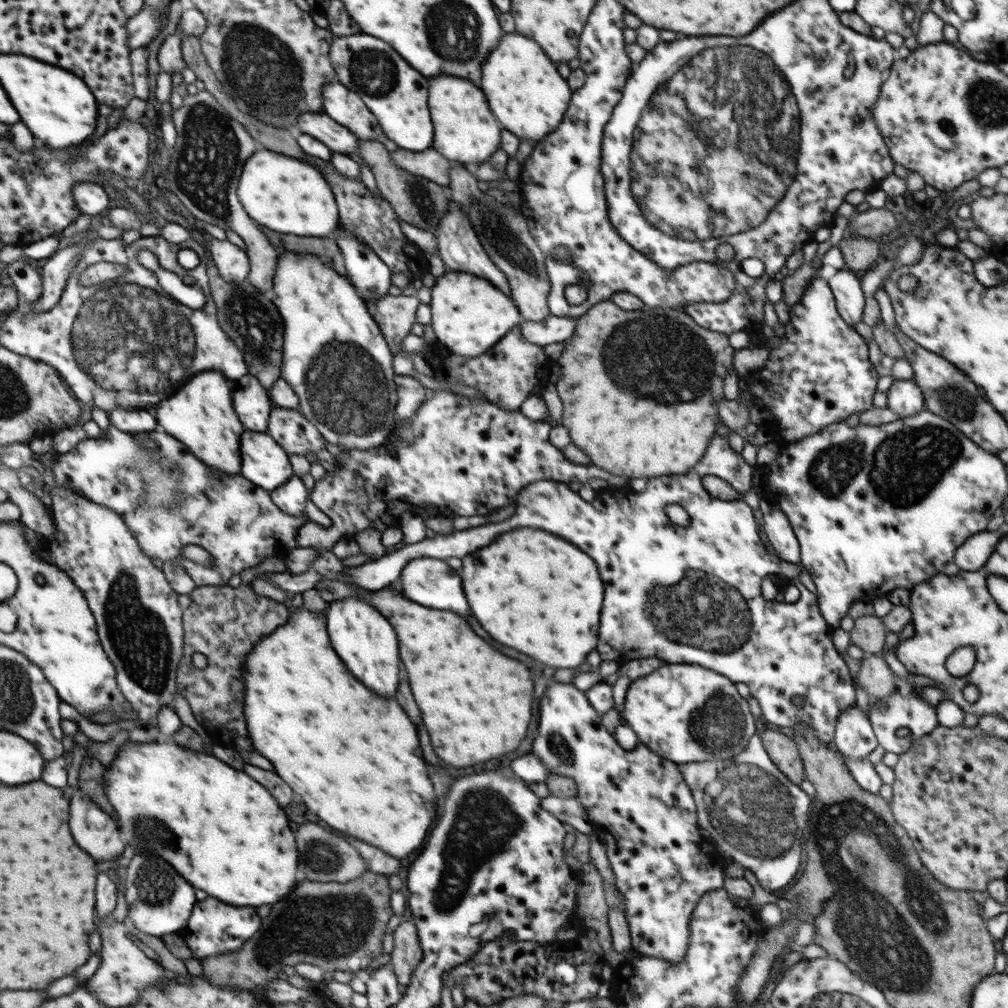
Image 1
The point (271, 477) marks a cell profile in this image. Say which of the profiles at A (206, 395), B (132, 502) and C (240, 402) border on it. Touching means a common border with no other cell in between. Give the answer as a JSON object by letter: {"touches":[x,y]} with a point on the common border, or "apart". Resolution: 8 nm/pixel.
{"A":{"touches":[240,452]},"B":{"touches":[253,483]},"C":{"touches":[256,431]}}

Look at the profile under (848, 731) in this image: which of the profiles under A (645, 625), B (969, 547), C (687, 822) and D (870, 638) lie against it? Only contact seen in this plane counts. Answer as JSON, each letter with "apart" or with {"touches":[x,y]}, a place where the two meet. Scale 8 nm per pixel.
{"A":{"touches":[836,721]},"B":"apart","C":"apart","D":"apart"}

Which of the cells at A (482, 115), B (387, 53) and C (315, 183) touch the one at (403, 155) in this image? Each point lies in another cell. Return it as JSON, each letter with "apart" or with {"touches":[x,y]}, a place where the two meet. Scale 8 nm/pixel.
{"A":{"touches":[443,155]},"B":{"touches":[414,151]},"C":"apart"}

